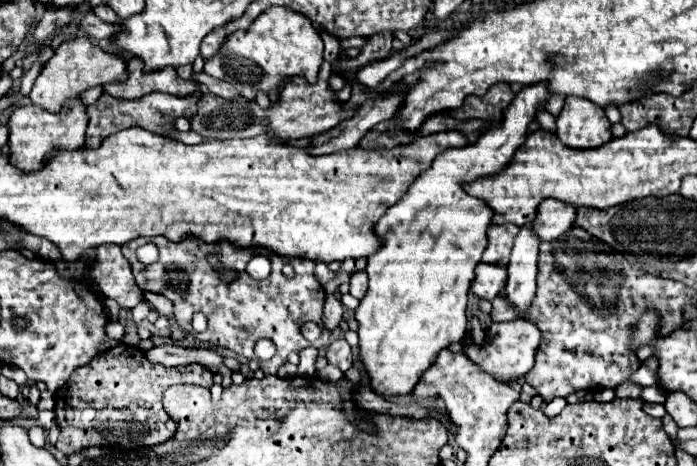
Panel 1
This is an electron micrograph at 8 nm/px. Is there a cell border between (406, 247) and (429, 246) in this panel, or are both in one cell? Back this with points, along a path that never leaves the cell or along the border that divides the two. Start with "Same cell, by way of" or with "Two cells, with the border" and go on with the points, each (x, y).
Same cell, by way of (417, 249)

